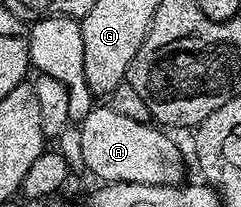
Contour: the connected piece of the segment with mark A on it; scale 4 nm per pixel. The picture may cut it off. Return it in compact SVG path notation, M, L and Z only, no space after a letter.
M94 106L79 129L84 167L91 175L98 176L98 181L180 185L186 179L180 146L168 136L168 131L152 123L134 122L123 114L115 114L108 106Z

